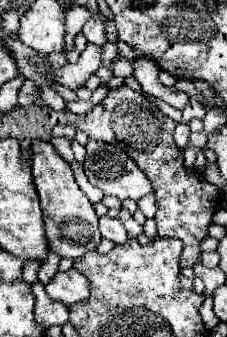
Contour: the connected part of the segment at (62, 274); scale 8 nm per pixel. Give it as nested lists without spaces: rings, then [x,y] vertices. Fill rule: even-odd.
[[[72,267],[68,271],[58,271],[52,277],[52,281],[46,285],[46,293],[50,295],[50,299],[70,307],[90,297],[90,283],[80,271]]]

